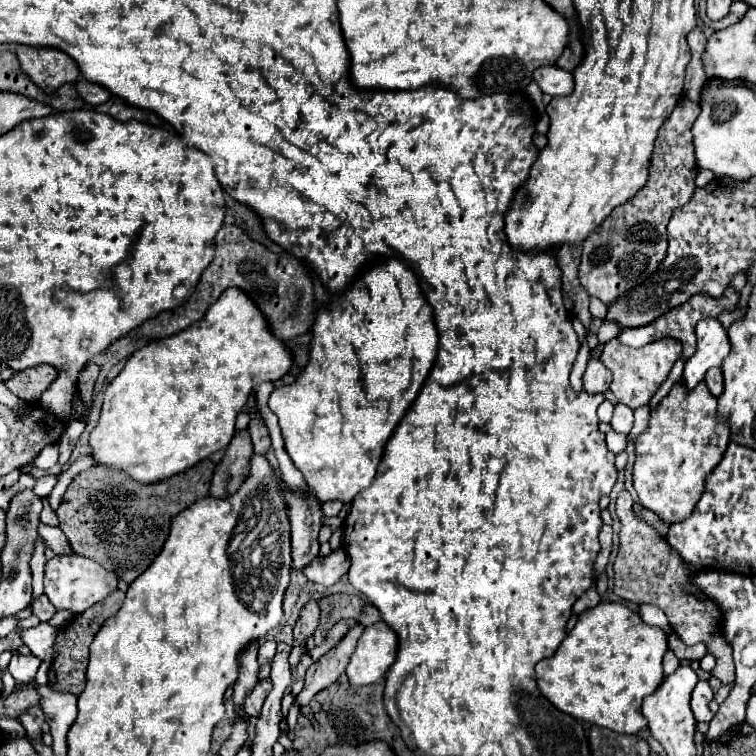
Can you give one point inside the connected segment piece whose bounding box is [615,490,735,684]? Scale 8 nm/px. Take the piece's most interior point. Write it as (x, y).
(646, 570)

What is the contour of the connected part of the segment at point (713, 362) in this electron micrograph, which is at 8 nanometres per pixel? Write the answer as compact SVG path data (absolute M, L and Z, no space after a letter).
M713 318L701 320L697 324L697 350L685 362L683 372L683 382L687 390L693 390L699 382L703 382L703 376L709 368L721 366L727 354L729 354L727 330Z

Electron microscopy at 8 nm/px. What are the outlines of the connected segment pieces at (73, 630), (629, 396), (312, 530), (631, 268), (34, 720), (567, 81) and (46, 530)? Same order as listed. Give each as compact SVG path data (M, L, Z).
M93 604L89 610L85 610L83 614L73 616L71 620L67 620L59 630L57 630L57 640L55 640L55 658L53 664L49 668L49 682L47 686L55 692L71 692L71 694L81 694L85 688L85 670L89 664L89 646L95 638L95 634L99 632L99 628L103 626L103 622L111 616L115 616L115 608L105 612L105 604Z
M613 338L603 346L603 354L601 354L603 364L607 364L607 368L613 372L611 392L621 404L627 404L629 408L639 408L643 404L649 404L653 394L667 380L677 358L681 358L681 348L679 348L679 342L671 338L655 340L643 348L627 348L619 344L617 338Z
M293 490L285 494L289 504L291 520L291 546L293 546L293 568L303 570L319 554L317 534L321 530L321 504L315 496L303 498Z
M683 98L675 106L671 116L659 128L649 166L649 182L631 200L617 206L583 244L579 280L587 294L599 298L605 306L643 284L643 280L655 274L665 260L667 222L673 210L687 204L697 188L695 176L699 168L691 142L691 126L699 112L699 104L689 98Z
M37 706L37 708L29 708L27 712L23 712L23 716L19 718L19 722L23 724L29 740L41 742L41 738L43 738L41 724L45 722L45 716L43 716L43 710L41 710L39 706Z
M557 66L537 68L533 80L539 84L539 88L545 94L551 94L551 96L567 96L573 90L573 74Z
M39 524L39 534L45 540L45 546L51 548L55 554L73 554L73 550L71 550L71 546L59 526Z

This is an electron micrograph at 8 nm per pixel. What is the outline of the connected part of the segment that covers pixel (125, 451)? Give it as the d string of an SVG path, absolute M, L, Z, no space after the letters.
M227 288L203 320L175 336L149 342L127 360L125 368L105 390L101 416L89 438L91 456L95 464L119 468L141 484L155 484L155 480L177 476L199 464L199 460L227 448L235 434L235 416L243 410L249 392L261 382L279 380L289 372L291 364L289 350L269 332L259 308L245 292Z

